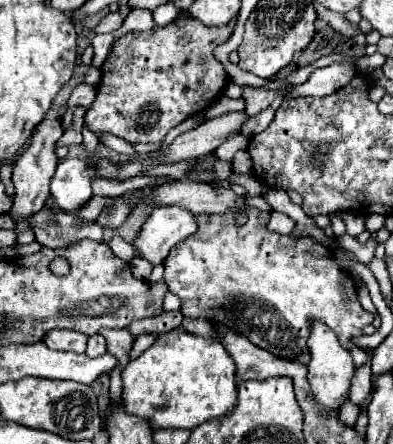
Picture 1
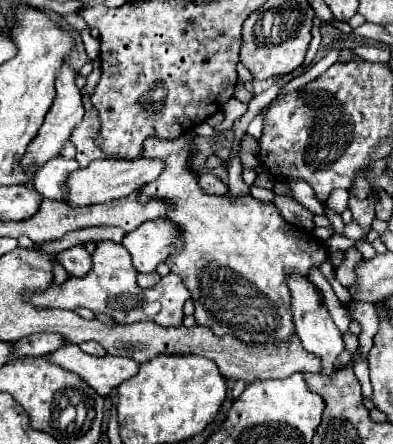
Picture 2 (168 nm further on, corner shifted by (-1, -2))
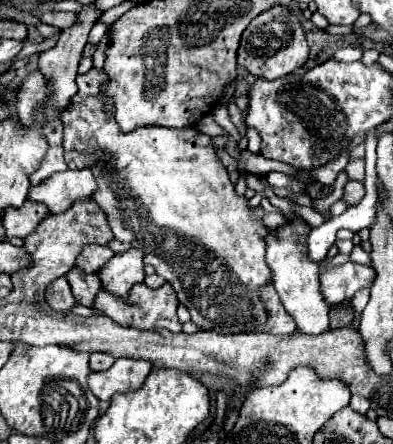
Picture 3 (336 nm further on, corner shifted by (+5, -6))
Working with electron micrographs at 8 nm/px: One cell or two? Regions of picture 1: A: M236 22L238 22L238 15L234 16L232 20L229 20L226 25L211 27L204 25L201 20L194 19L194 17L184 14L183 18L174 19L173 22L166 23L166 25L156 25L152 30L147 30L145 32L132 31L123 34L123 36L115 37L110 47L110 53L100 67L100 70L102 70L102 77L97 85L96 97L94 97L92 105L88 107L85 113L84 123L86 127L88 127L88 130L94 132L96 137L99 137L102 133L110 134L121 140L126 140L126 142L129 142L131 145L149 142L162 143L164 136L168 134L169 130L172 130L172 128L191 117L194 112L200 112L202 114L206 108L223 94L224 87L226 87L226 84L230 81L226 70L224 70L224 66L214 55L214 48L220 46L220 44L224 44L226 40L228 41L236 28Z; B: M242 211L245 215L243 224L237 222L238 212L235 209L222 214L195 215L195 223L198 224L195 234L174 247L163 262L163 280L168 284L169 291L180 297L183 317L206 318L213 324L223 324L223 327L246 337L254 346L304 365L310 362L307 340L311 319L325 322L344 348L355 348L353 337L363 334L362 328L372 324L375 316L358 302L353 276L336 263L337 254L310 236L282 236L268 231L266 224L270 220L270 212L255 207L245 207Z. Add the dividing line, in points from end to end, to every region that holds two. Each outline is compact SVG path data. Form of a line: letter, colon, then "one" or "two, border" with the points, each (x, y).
A: one
B: one

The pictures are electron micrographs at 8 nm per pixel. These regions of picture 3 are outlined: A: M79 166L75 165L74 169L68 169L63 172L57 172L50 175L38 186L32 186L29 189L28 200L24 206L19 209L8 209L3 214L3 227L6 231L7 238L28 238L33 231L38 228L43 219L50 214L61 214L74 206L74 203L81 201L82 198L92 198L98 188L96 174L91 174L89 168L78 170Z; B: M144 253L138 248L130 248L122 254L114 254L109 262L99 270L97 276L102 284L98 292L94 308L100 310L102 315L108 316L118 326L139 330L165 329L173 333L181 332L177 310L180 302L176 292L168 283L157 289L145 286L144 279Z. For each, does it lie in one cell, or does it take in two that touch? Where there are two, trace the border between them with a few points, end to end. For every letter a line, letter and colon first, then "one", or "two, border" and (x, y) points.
A: two, border (28, 199), (42, 203), (50, 213)
B: two, border (143, 283), (135, 284), (125, 299), (110, 293), (106, 289), (101, 289)

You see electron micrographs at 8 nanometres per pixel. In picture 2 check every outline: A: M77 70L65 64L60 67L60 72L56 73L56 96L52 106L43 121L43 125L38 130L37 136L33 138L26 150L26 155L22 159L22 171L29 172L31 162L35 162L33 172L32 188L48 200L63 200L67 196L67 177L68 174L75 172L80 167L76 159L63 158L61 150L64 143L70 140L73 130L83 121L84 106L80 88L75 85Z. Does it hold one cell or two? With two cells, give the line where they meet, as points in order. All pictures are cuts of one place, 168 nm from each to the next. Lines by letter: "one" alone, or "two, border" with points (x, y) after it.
A: two, border (60, 156), (54, 156), (49, 159), (33, 173)

